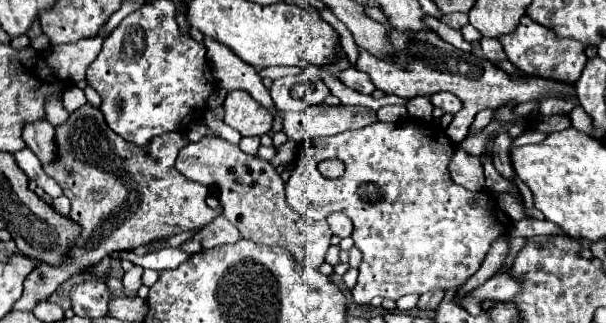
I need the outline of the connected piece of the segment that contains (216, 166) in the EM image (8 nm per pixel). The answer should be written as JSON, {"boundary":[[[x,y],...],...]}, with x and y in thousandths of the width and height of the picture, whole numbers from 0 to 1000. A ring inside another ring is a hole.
{"boundary":[[[335,424],[325,443],[312,443],[295,467],[289,523],[312,560],[335,573],[358,573],[368,628],[368,666],[398,715],[401,740],[414,740],[424,759],[474,771],[483,802],[513,833],[526,833],[536,783],[546,759],[546,709],[536,684],[510,684],[480,653],[470,622],[470,573],[444,498],[431,498],[421,480],[404,480],[391,449],[361,424]]]}

